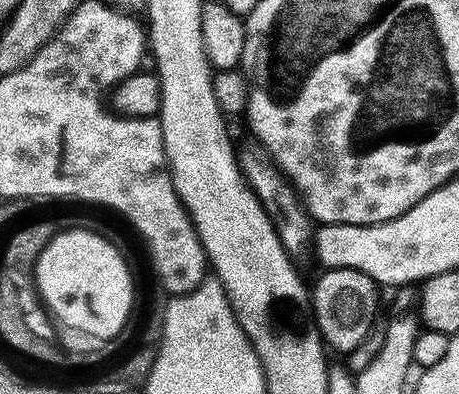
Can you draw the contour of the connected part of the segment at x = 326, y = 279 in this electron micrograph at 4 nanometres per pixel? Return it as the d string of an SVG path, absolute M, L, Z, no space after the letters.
M324 270L321 275L310 290L312 317L325 343L341 356L347 356L363 344L376 326L382 290L373 278L357 270Z

